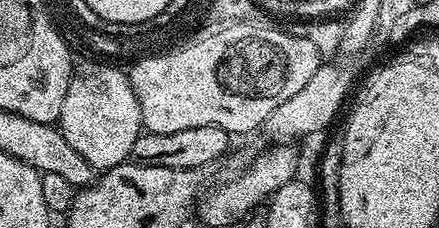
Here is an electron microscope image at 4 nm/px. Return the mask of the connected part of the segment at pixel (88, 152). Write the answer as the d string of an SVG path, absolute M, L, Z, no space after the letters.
M94 62L76 71L65 94L65 106L57 121L59 133L91 164L92 169L106 170L124 163L131 156L133 142L144 131L141 106L133 94L130 75L114 68L111 62Z

